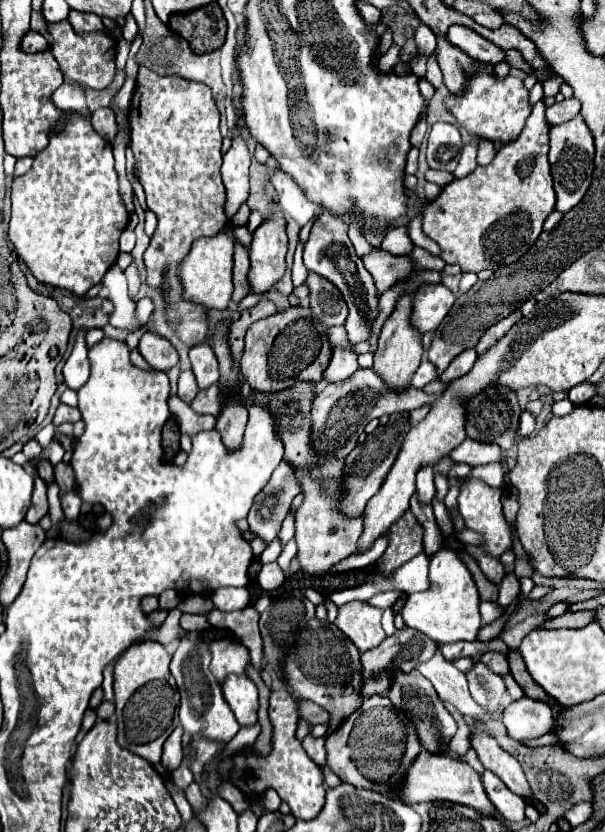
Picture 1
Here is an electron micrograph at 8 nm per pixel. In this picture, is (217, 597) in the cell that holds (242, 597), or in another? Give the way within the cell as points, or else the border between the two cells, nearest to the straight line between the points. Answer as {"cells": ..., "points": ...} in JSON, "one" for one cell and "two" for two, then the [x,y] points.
{"cells":"one","points":[[230,591]]}

